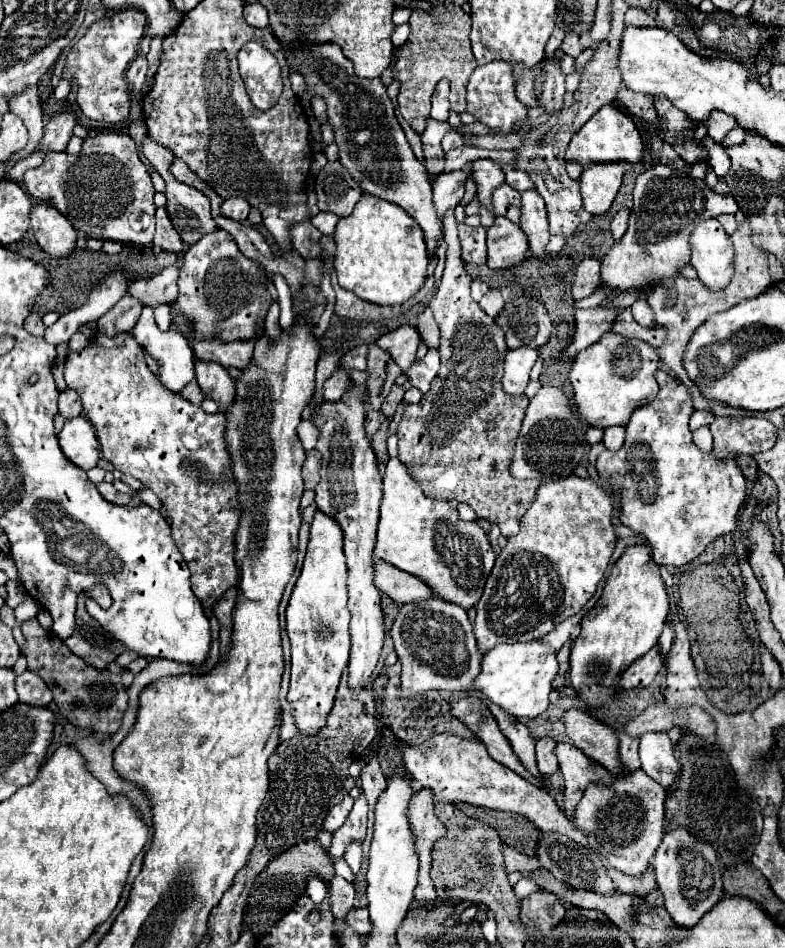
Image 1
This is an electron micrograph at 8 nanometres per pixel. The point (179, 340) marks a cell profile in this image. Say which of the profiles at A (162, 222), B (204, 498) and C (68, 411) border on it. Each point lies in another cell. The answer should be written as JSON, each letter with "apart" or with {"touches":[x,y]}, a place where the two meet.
{"A":"apart","B":{"touches":[166,387]},"C":"apart"}

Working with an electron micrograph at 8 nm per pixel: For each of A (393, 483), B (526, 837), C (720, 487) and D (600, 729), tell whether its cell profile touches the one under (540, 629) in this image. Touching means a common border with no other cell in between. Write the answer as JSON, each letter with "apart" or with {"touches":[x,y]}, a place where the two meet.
{"A":{"touches":[486,580]},"B":"apart","C":{"touches":[609,489]},"D":"apart"}

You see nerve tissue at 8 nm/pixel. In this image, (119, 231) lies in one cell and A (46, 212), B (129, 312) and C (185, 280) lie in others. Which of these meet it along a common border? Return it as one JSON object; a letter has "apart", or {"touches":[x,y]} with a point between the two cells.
{"A":{"touches":[60,213]},"B":"apart","C":"apart"}

